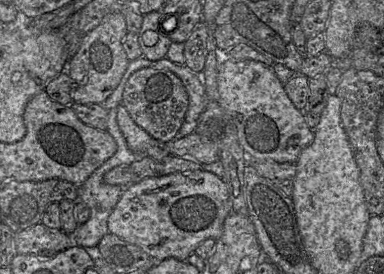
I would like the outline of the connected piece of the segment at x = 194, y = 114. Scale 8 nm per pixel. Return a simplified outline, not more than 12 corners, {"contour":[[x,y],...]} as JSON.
{"contour":[[166,57],[148,68],[171,71],[188,94],[188,109],[175,139],[195,132],[207,104],[201,74]]}

